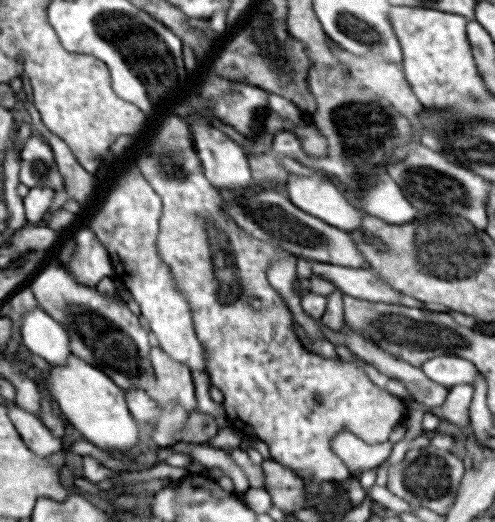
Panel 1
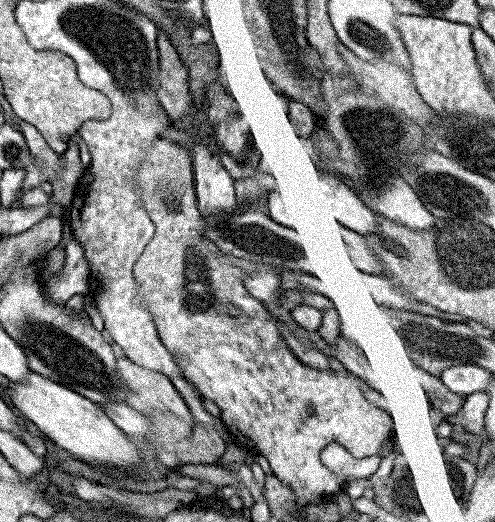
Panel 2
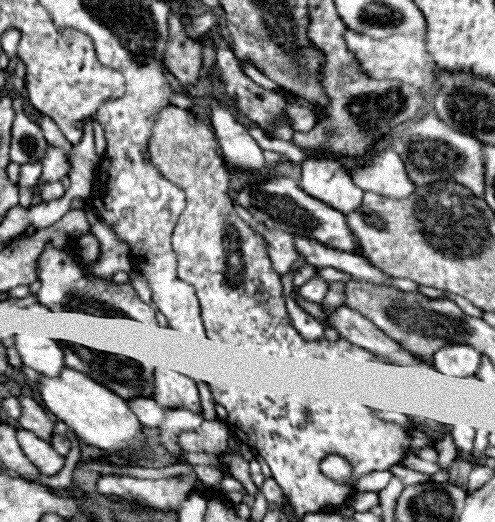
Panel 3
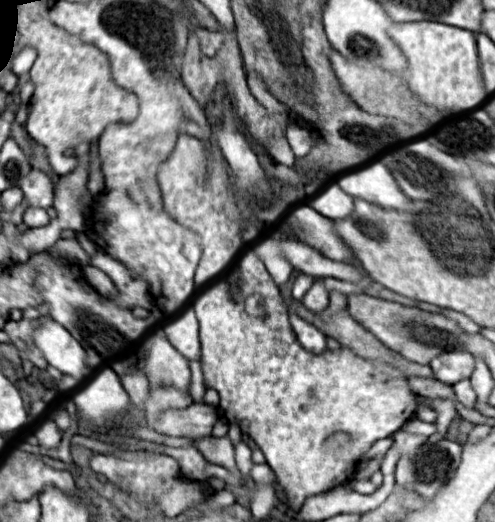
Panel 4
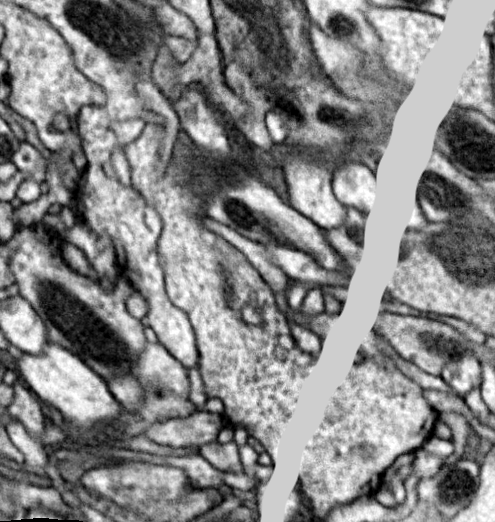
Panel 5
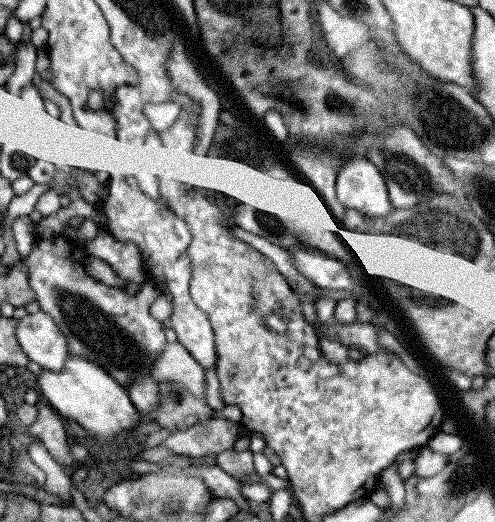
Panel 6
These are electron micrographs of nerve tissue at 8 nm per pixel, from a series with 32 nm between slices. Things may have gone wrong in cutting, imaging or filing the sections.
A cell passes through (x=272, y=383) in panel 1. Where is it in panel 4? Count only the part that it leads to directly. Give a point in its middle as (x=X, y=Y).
(x=290, y=404)

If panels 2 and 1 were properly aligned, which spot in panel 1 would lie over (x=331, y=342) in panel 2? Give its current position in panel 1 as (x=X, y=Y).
(x=335, y=328)

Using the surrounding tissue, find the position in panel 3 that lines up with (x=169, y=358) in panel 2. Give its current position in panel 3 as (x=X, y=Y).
(x=205, y=331)

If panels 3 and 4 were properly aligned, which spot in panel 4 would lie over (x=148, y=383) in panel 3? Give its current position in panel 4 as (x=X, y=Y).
(x=145, y=362)

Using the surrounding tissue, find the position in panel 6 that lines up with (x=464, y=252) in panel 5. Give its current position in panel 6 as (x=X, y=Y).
(x=433, y=241)

